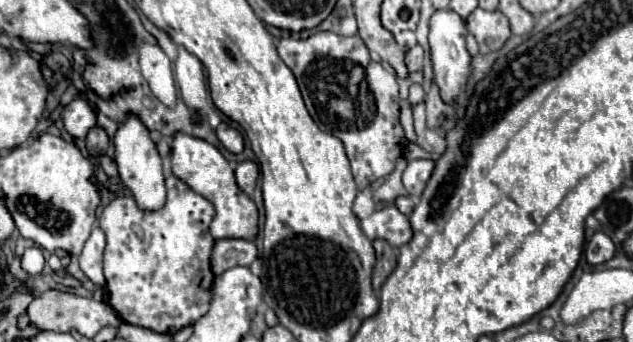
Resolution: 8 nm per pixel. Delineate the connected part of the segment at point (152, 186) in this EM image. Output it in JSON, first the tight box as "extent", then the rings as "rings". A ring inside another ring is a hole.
{"extent":[115,116,165,210],"rings":[[[129,116],[115,134],[115,164],[119,168],[119,178],[125,188],[131,190],[137,206],[141,210],[161,210],[165,206],[165,178],[163,178],[163,162],[157,152],[155,142],[149,138],[147,128],[139,122],[137,116]]]}

